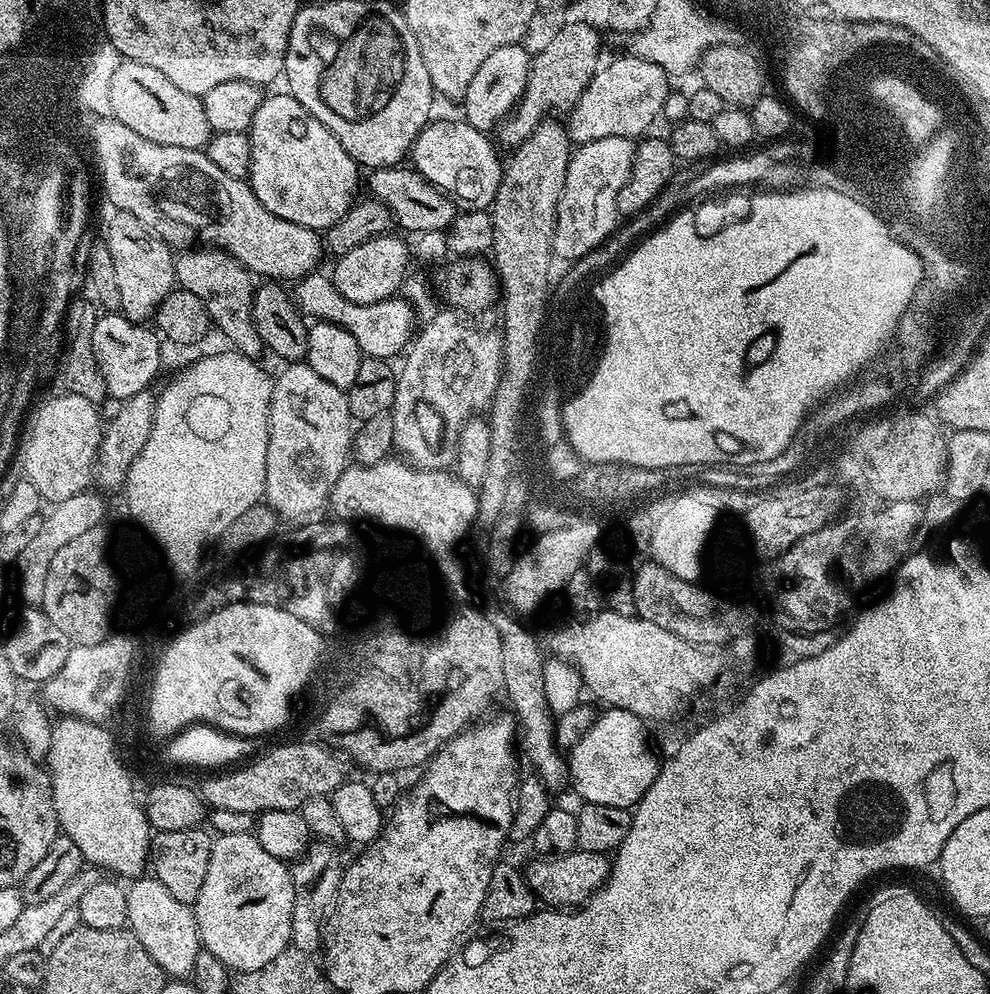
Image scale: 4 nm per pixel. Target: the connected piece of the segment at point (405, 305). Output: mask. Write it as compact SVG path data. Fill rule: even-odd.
M320 270L309 272L307 276L295 281L296 307L305 317L313 316L311 318L313 321L342 326L342 330L346 330L346 334L352 335L354 342L358 342L360 351L365 357L372 356L375 359L391 361L392 356L399 357L407 349L418 324L417 315L408 300L393 298L373 304L350 302L342 298L342 294L338 294L331 275L324 273L323 276L322 273Z

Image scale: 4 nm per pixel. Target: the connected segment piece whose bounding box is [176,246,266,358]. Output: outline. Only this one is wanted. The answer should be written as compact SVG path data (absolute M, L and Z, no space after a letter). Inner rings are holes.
M196 246L191 250L184 250L176 256L176 283L181 288L185 288L195 297L201 300L202 306L208 311L211 323L214 325L215 331L218 330L226 339L232 340L231 347L235 351L241 352L244 356L253 358L259 357L259 352L265 351L265 344L258 334L258 330L254 324L252 317L252 293L254 291L253 273L242 266L242 262L238 262L220 248L211 246Z

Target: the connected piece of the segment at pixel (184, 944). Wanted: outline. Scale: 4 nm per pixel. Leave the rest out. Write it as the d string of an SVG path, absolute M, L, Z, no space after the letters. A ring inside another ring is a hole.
M155 878L133 879L126 891L127 927L136 935L138 942L146 946L146 954L150 954L150 958L154 958L154 962L158 962L169 977L191 977L195 958L202 949L195 911L189 905L178 902L178 898L174 898L174 894L170 894L170 890L166 890L166 886Z

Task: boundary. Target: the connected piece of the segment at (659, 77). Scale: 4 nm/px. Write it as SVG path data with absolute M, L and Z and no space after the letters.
M625 55L610 61L608 68L607 64L601 67L586 86L582 98L578 98L576 105L567 113L566 127L573 145L598 142L598 138L607 136L643 137L656 116L658 120L663 113L670 91L670 76L662 66L644 57Z

